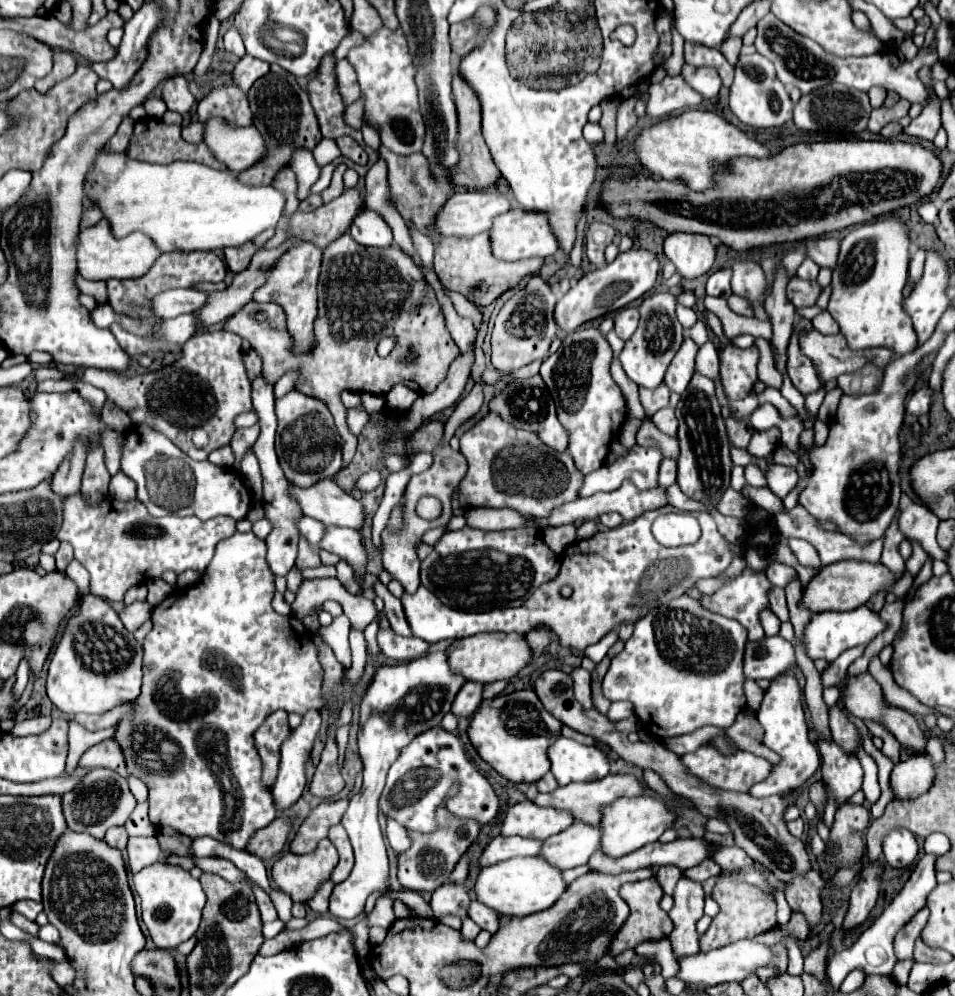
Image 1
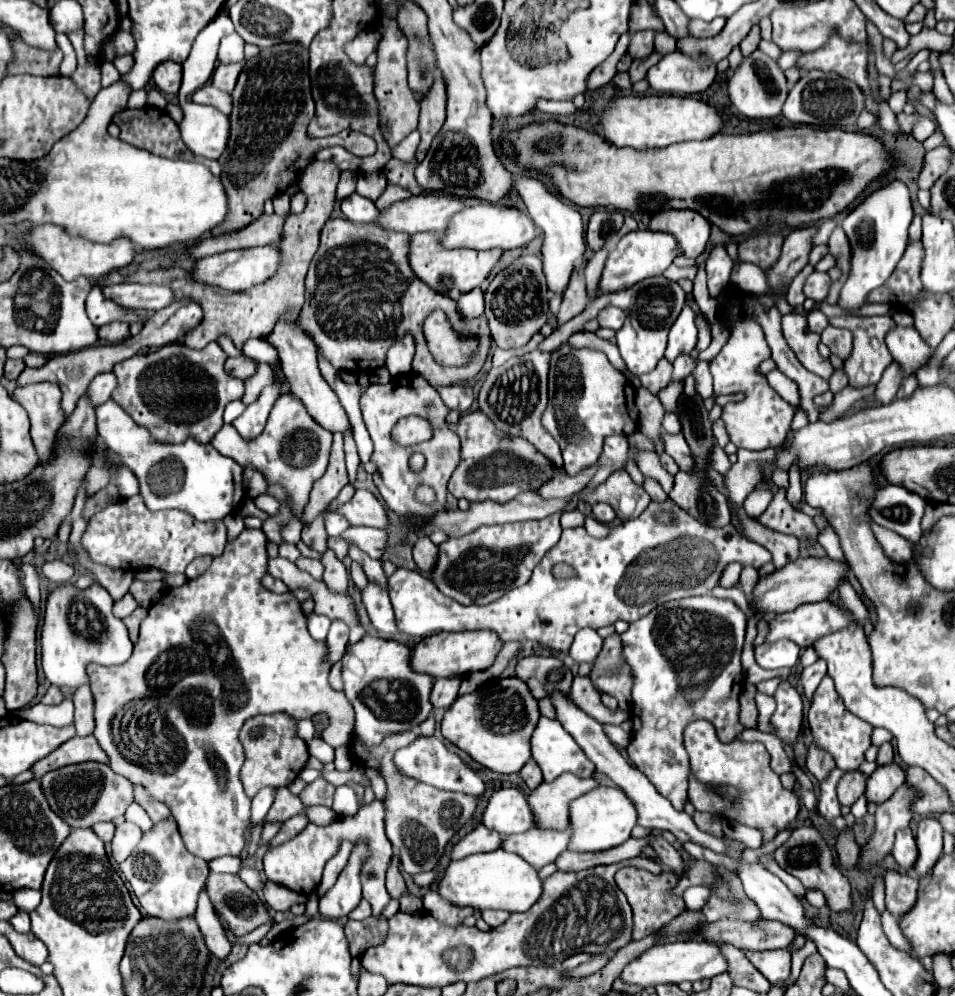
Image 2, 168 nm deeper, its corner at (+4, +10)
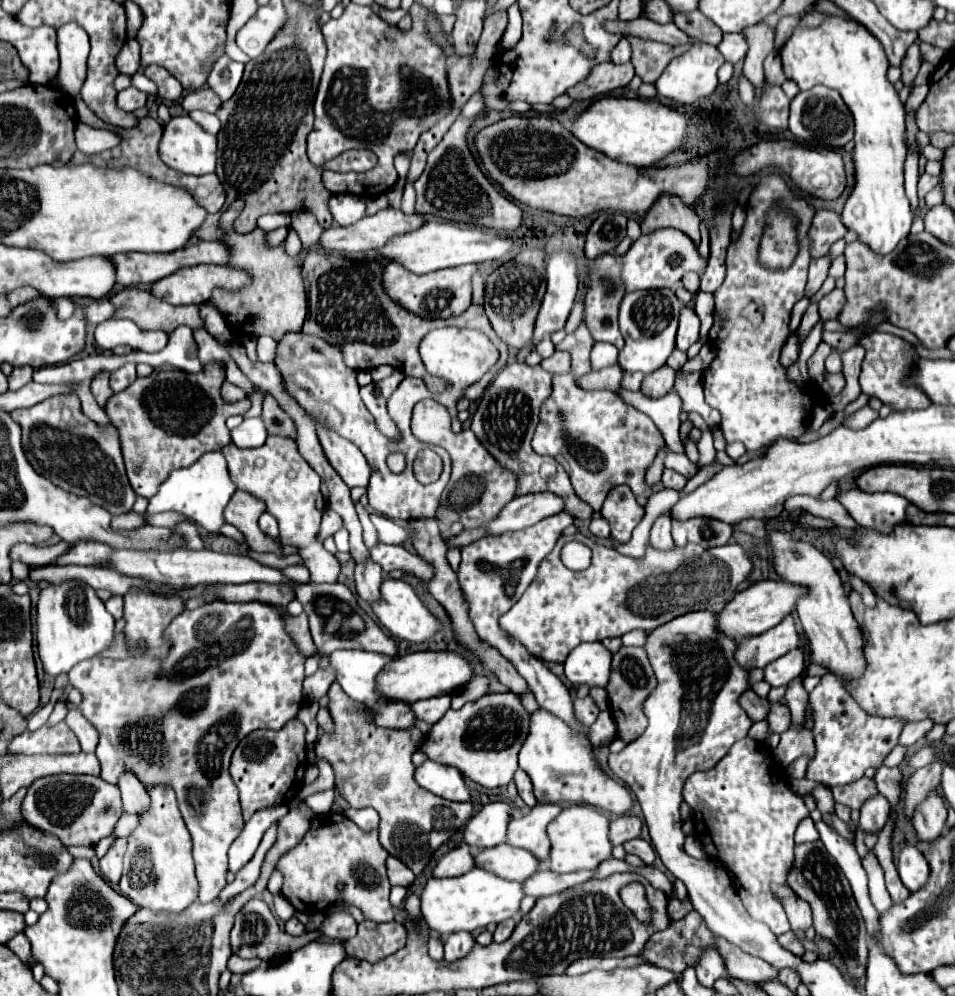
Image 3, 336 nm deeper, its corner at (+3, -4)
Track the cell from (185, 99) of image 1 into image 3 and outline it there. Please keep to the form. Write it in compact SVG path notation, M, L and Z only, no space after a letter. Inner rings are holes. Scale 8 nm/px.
M147 66L147 68L143 70L143 74L145 74L147 78L151 78L151 80L157 82L157 86L159 86L159 96L161 96L163 100L179 100L179 98L181 98L181 92L183 92L181 84L179 84L163 66Z

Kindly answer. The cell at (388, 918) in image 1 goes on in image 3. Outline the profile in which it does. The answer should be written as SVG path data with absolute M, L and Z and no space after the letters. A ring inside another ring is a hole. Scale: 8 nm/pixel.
M317 814L303 842L287 850L277 862L277 868L285 876L281 892L303 914L323 912L329 904L341 900L357 906L373 922L389 922L395 918L395 912L389 904L391 884L385 872L387 856L389 852L379 844L377 830L365 834L343 814ZM337 884L343 884L343 888L339 890Z

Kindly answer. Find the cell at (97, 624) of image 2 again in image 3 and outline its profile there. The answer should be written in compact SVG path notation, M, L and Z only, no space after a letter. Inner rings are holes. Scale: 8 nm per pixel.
M69 580L45 586L37 600L37 652L45 672L51 676L69 672L77 662L93 658L109 648L113 640L113 626L113 616L105 610L103 600L87 582Z

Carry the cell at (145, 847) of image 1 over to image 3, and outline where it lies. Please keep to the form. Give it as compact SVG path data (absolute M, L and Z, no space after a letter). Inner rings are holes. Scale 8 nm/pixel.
M117 838L113 842L113 846L109 846L107 854L99 860L99 868L101 874L111 882L117 884L121 878L121 870L123 870L123 854L127 850L127 840L125 838Z

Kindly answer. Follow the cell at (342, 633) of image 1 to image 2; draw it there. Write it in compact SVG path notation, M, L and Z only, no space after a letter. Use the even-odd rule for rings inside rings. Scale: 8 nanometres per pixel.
M314 612L308 614L308 630L310 630L310 634L312 634L316 640L324 640L324 638L326 638L330 624L332 624L332 620L330 620L328 616L314 614Z

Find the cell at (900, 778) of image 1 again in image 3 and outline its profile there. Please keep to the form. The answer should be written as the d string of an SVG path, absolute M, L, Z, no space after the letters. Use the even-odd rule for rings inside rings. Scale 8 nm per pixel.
M879 794L871 800L867 800L861 808L859 830L863 830L865 834L879 834L883 830L885 822L889 820L889 812L891 812L891 806L885 796Z

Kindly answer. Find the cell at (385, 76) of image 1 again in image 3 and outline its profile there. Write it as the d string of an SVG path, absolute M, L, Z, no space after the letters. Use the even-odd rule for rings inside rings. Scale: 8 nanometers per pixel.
M411 184L405 186L405 192L403 192L403 200L401 200L401 210L405 214L413 214L415 212L415 190Z

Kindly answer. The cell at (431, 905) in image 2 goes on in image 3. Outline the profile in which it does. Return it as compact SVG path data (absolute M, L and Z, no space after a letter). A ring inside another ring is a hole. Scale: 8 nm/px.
M455 932L447 938L445 944L445 962L455 962L465 958L471 952L471 946L475 944L475 938L469 932Z

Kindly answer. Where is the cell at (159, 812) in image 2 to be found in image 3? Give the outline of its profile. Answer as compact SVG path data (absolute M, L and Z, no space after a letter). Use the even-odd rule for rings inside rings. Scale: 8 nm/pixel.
M127 772L119 778L117 782L119 790L121 790L121 798L123 798L123 808L131 814L137 814L141 808L145 808L145 804L149 802L147 798L147 790L145 786L135 778L133 772Z

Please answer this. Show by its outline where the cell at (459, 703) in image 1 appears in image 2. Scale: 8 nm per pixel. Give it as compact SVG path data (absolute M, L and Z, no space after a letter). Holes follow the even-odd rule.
M440 678L436 680L434 688L432 688L432 706L434 708L450 708L454 704L454 700L458 698L458 690L460 690L460 678Z

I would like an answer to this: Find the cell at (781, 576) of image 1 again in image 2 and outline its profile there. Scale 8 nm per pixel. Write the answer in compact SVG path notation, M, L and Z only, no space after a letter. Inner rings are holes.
M670 498L663 503L650 502L638 518L622 524L614 522L610 534L604 538L594 538L584 528L564 530L560 542L536 566L528 584L514 588L486 606L462 606L444 596L420 572L398 568L388 578L388 594L398 628L404 634L422 638L442 630L458 632L488 628L500 634L502 642L534 640L552 650L568 650L576 632L582 628L598 630L616 620L634 622L656 608L660 600L708 594L730 562L762 568L772 560L764 546L740 536L732 524L712 528L710 524L688 516L682 508L674 508L675 505ZM660 510L672 510L678 518L678 526L656 524L654 514ZM690 554L694 556L694 564L688 560L680 562L680 558L688 558ZM556 562L572 564L578 576L562 582L554 580L552 566Z

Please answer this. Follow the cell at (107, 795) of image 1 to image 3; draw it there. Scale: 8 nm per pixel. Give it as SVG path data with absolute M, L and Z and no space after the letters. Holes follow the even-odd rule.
M55 774L49 778L39 778L29 786L21 814L23 820L37 830L45 830L57 836L63 846L93 846L101 838L109 836L115 822L123 812L119 788L97 776L79 776L79 774Z

